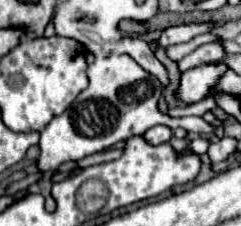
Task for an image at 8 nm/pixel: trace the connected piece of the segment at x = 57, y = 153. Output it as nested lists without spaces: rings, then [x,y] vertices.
[[[109,56],[103,60],[95,60],[87,68],[89,86],[75,98],[75,102],[59,116],[55,116],[47,128],[41,132],[41,156],[37,160],[39,170],[57,170],[59,164],[69,160],[81,160],[89,154],[107,150],[121,140],[143,134],[157,124],[165,124],[171,130],[185,128],[195,134],[213,134],[217,126],[207,124],[199,116],[183,116],[169,118],[157,110],[157,102],[161,98],[163,84],[149,76],[133,58],[129,56]]]

